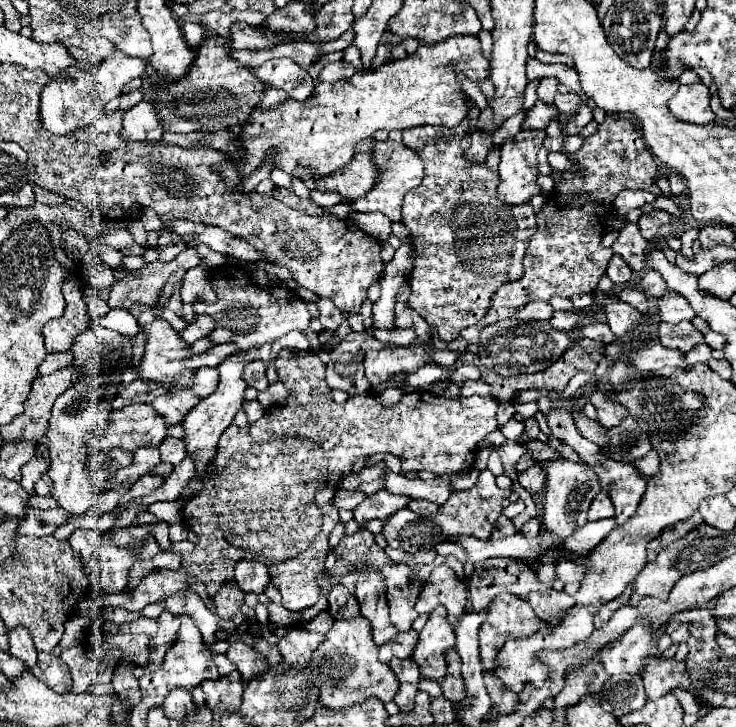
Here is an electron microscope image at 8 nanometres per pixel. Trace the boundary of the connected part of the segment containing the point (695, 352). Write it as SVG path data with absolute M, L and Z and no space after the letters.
M699 342L689 354L687 354L687 366L695 366L699 362L707 364L711 360L711 354L713 354L713 348L707 344L707 342Z

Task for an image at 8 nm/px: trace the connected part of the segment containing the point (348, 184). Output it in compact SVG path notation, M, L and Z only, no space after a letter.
M375 138L359 142L353 162L345 168L335 170L327 178L315 178L315 188L321 192L339 192L345 200L355 200L367 194L379 180L379 168L373 164L371 148Z

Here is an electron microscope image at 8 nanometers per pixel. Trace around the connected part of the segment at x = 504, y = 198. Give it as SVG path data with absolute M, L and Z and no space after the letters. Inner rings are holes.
M521 130L513 138L507 138L501 144L501 162L499 162L499 186L497 196L505 204L525 204L531 200L531 196L541 194L541 186L537 184L539 170L537 170L537 152L543 146L545 130Z

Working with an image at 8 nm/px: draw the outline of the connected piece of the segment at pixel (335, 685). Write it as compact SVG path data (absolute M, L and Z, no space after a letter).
M357 616L349 620L337 620L327 632L327 640L315 650L313 658L313 668L317 668L319 702L335 710L353 706L371 696L379 698L383 704L391 702L399 682L389 664L379 662L377 652L379 648L371 638L371 626L367 618Z

